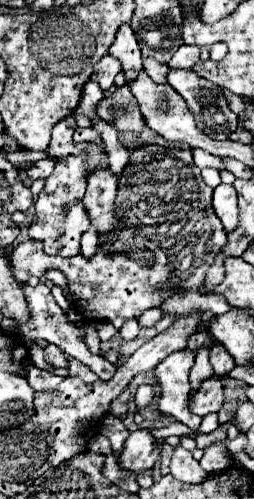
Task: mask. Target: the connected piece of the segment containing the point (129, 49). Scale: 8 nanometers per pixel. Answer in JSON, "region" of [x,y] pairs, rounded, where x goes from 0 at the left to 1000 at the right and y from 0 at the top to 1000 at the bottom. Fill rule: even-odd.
{"region":[[[476,48],[476,56],[461,60],[461,72],[453,72],[453,84],[429,96],[429,108],[469,116],[500,160],[524,160],[524,152],[539,152],[563,140],[555,96],[547,96],[539,72],[531,72],[516,48]]]}

